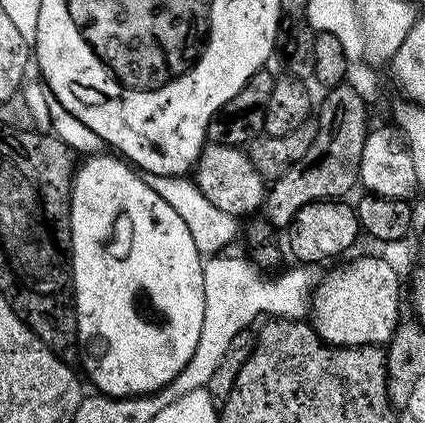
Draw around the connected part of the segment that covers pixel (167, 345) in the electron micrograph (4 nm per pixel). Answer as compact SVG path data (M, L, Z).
M89 155L80 162L79 168L73 174L73 198L69 201L69 234L71 235L71 268L73 271L73 291L77 307L76 340L83 352L80 354L80 364L85 364L84 376L96 392L106 397L146 397L149 393L157 393L195 355L195 347L199 347L199 331L203 331L203 256L195 247L195 239L187 229L187 224L180 218L179 211L175 211L167 200L154 191L148 180L134 166L117 155Z

